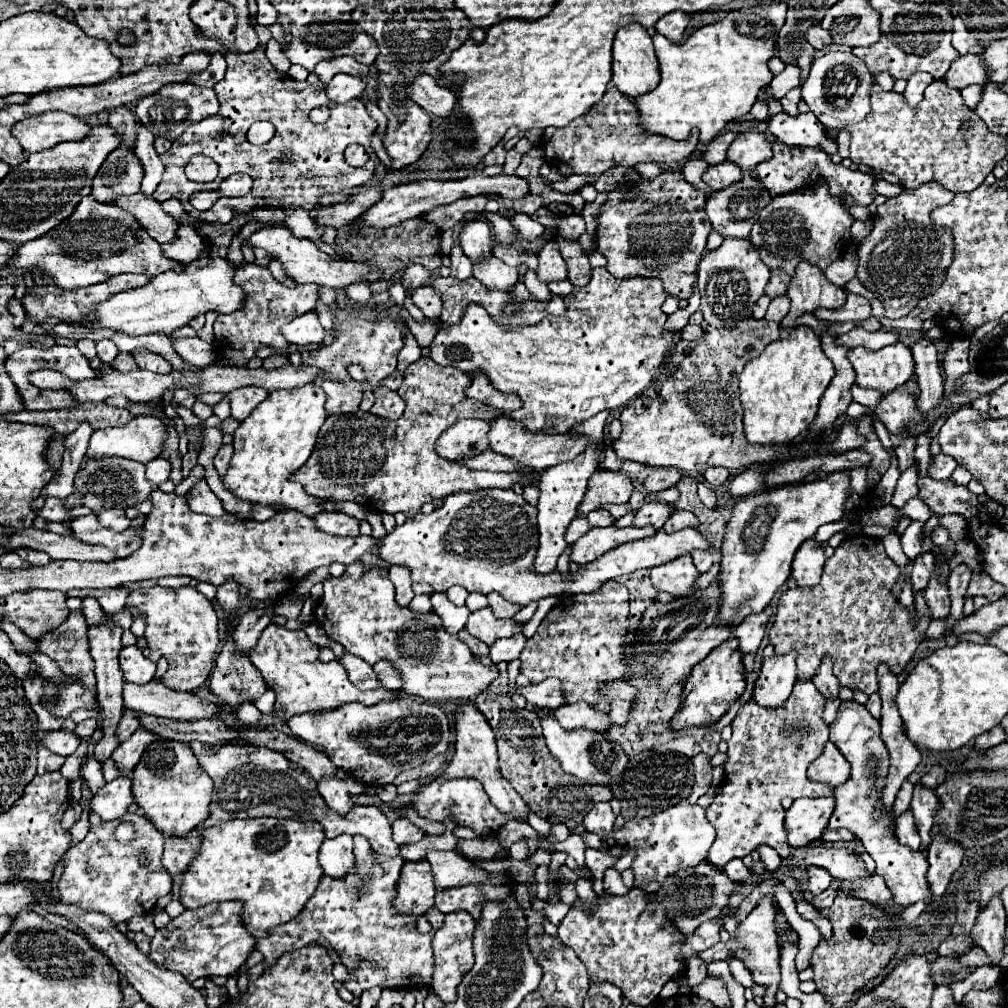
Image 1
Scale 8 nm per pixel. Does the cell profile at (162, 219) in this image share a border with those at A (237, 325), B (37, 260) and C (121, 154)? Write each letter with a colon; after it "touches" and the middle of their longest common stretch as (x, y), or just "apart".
A: apart
B: touches (138, 222)
C: touches (125, 195)

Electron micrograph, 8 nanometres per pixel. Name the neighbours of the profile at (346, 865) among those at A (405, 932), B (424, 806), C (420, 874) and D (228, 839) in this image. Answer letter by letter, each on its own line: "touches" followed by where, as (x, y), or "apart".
A: touches (349, 870)
B: apart
C: apart
D: touches (318, 855)

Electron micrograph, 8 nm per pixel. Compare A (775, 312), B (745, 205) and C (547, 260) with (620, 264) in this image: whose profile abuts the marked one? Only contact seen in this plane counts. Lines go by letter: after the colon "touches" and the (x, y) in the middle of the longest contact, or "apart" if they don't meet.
A: apart
B: touches (706, 213)
C: apart

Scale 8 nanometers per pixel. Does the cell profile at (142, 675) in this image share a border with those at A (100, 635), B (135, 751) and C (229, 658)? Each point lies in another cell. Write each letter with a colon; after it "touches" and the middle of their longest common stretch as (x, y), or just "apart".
A: touches (119, 664)
B: apart
C: apart

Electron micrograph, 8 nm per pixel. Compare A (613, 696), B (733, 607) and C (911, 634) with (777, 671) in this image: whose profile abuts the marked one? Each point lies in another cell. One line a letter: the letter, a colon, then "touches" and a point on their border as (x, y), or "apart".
A: apart
B: apart
C: touches (796, 659)

